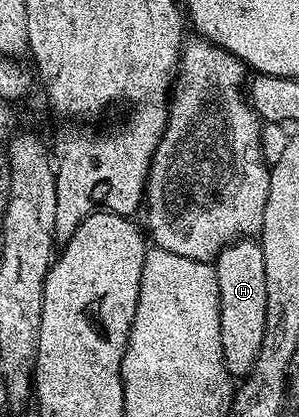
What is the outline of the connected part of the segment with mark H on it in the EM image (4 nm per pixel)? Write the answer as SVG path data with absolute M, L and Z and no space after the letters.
M250 237L228 243L218 253L215 266L219 281L219 341L223 341L223 361L230 376L244 377L255 365L255 357L259 357L267 325L267 265L263 265L260 242Z

